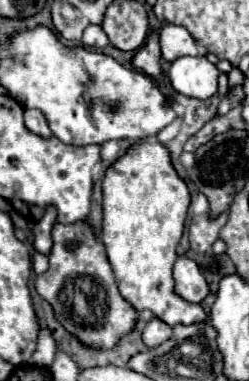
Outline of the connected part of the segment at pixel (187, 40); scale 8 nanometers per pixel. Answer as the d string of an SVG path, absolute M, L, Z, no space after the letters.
M165 24L161 28L159 44L161 44L161 56L169 62L173 62L181 56L199 56L197 44L185 26Z

